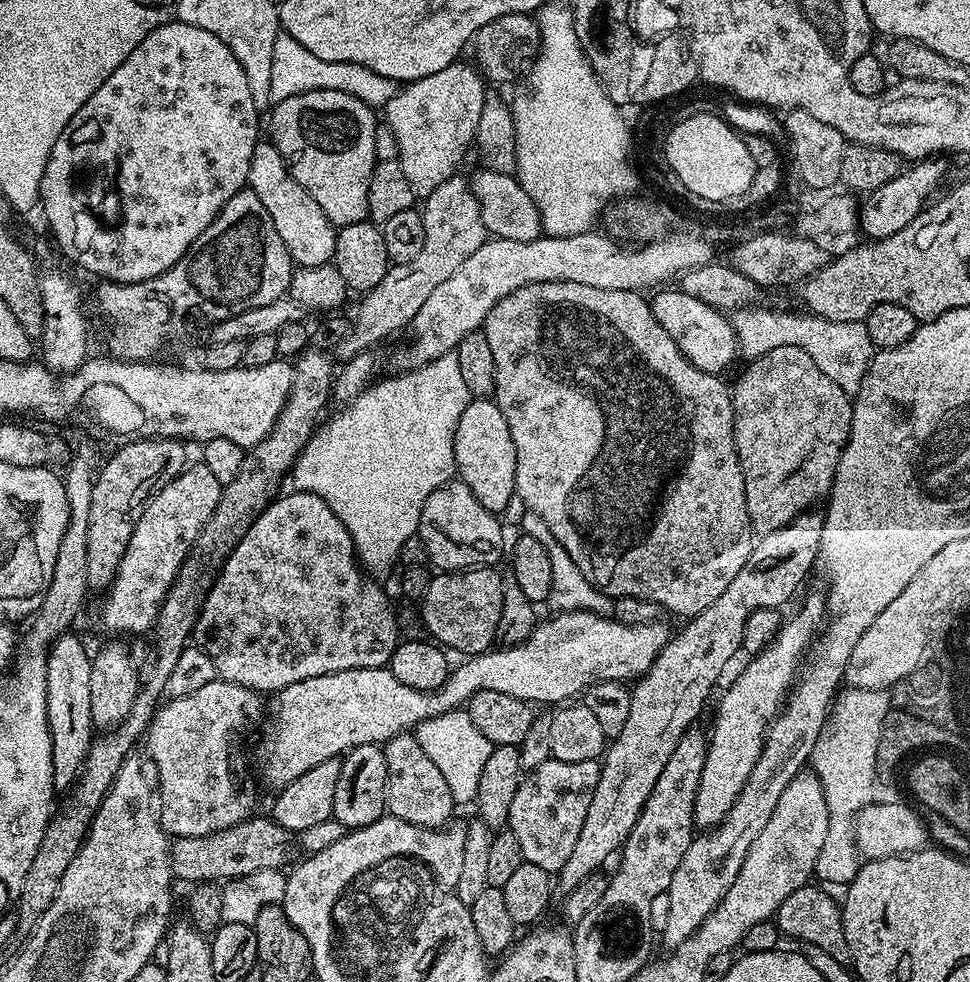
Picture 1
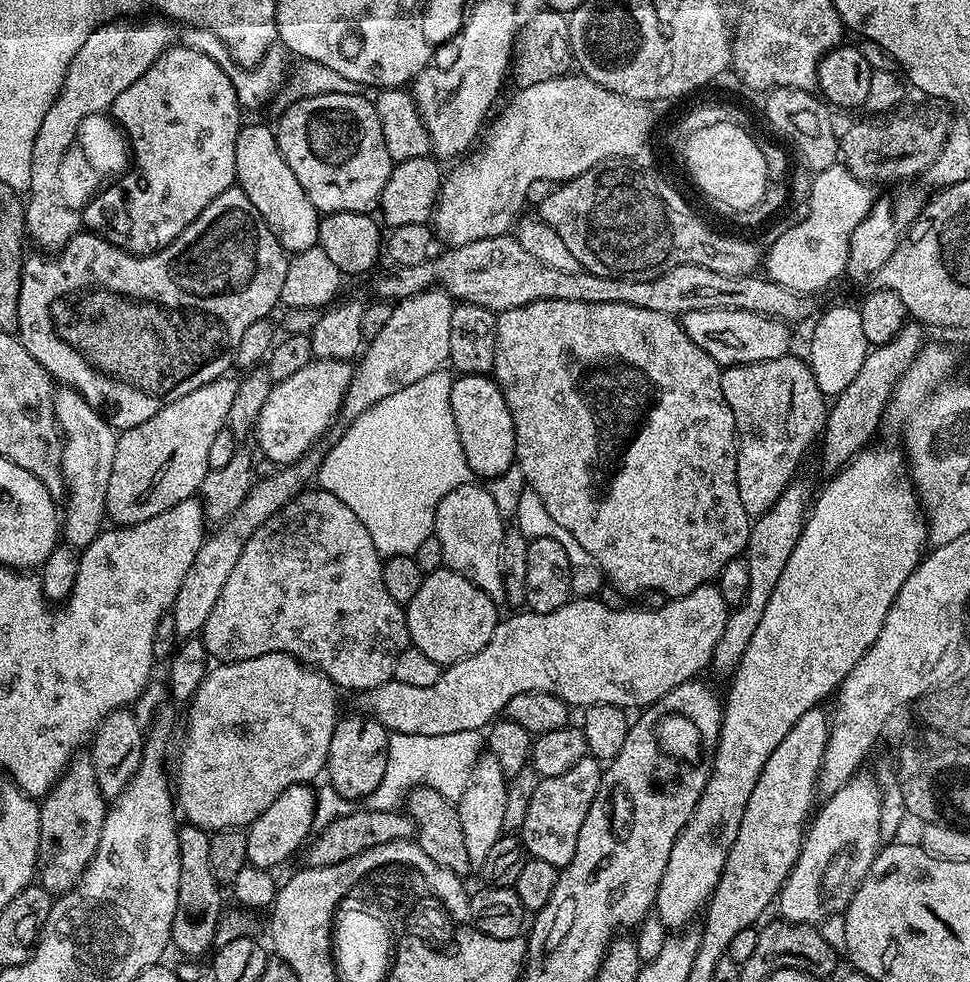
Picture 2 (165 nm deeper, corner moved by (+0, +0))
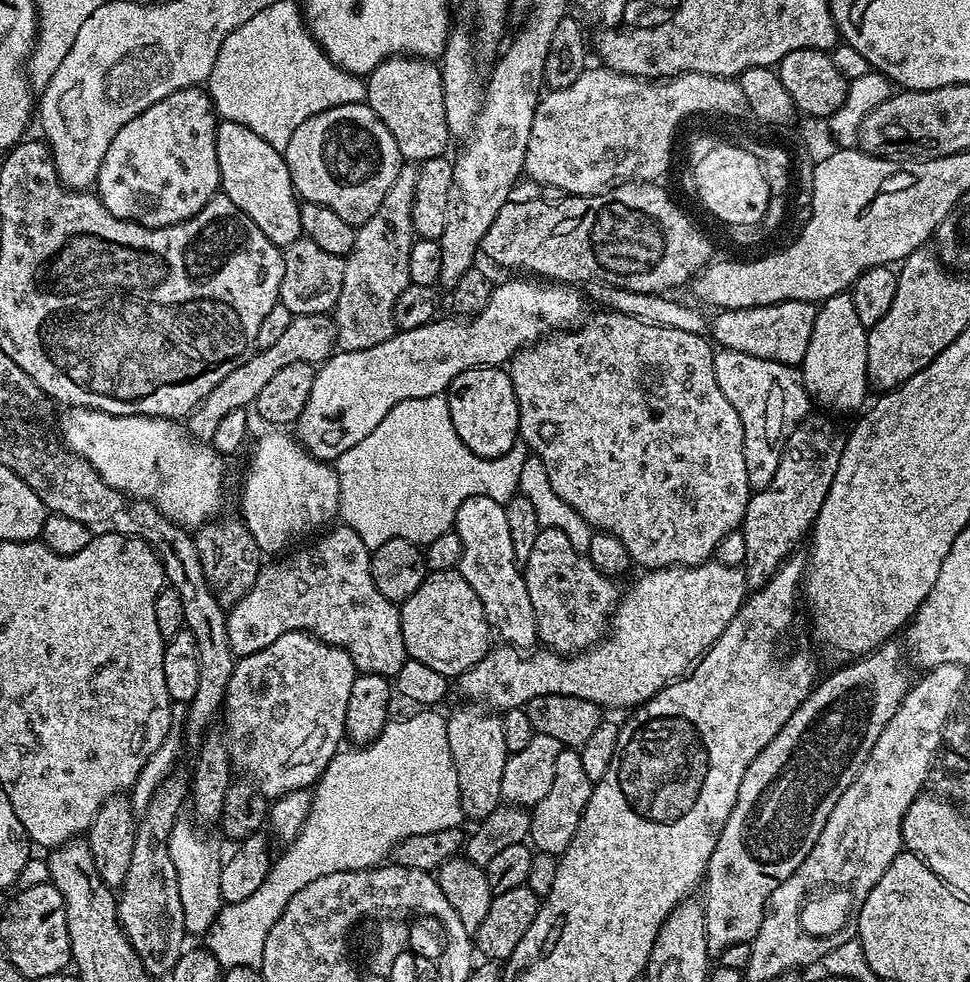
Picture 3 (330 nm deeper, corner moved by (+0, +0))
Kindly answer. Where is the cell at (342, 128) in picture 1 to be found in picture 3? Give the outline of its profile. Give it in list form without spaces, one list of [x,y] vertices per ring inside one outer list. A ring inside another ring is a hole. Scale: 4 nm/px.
[[[364,102],[334,106],[306,118],[282,151],[297,197],[309,204],[330,206],[334,214],[354,226],[365,224],[382,206],[382,198],[394,186],[402,163],[394,134]]]

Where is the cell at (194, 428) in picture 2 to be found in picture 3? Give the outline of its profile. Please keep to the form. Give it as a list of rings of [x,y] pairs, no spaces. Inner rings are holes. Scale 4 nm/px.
[[[306,314],[305,316],[294,316],[290,327],[274,342],[274,346],[266,346],[257,350],[252,357],[238,370],[230,370],[210,394],[200,401],[200,404],[187,417],[186,427],[195,439],[201,442],[211,442],[214,438],[214,429],[218,426],[219,420],[230,410],[239,408],[247,409],[255,401],[256,395],[262,391],[262,386],[282,370],[282,366],[290,366],[290,362],[306,362],[317,366],[324,363],[329,356],[333,355],[336,348],[336,325],[333,324],[331,315]]]

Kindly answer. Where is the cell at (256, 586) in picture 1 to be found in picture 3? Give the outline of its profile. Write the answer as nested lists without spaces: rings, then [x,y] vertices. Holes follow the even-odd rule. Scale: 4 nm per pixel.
[[[343,526],[329,527],[316,539],[311,541],[313,544],[309,548],[297,547],[273,559],[276,560],[273,564],[265,563],[251,590],[237,604],[227,609],[228,637],[233,656],[239,658],[254,654],[282,638],[282,634],[287,632],[309,632],[311,636],[317,636],[329,646],[338,646],[346,650],[346,654],[350,654],[354,662],[357,673],[365,672],[394,678],[410,657],[406,650],[406,642],[402,642],[399,607],[386,599],[378,590],[378,586],[374,586],[374,578],[370,574],[370,549],[366,542],[362,542],[362,538],[358,538],[354,530]]]

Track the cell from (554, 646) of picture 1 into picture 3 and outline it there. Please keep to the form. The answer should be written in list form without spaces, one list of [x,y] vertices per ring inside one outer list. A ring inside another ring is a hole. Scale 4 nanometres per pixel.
[[[714,558],[704,564],[697,564],[695,568],[657,568],[645,571],[643,575],[633,586],[632,593],[629,596],[627,593],[617,604],[606,638],[601,639],[600,643],[587,648],[585,652],[576,653],[575,656],[561,656],[559,652],[547,650],[532,650],[525,654],[519,648],[493,647],[458,678],[460,692],[468,699],[465,701],[487,706],[492,710],[507,710],[523,708],[530,702],[530,698],[538,698],[542,694],[562,694],[570,698],[586,698],[586,702],[599,704],[604,710],[635,710],[667,684],[687,675],[709,646],[722,638],[722,630],[730,626],[734,614],[738,614],[750,595],[743,567],[726,566]]]

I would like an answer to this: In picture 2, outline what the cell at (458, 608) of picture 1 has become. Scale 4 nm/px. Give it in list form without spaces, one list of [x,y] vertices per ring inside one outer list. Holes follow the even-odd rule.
[[[441,567],[425,575],[418,594],[406,606],[408,638],[411,647],[422,650],[442,666],[457,664],[482,650],[490,642],[498,623],[497,601],[462,574]]]

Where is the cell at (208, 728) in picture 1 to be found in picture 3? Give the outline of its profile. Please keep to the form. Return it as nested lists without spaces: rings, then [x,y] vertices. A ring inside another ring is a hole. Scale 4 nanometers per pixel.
[[[287,632],[282,634],[282,638],[278,638],[270,646],[266,646],[249,656],[239,657],[234,670],[230,674],[230,682],[226,686],[224,707],[222,709],[222,721],[224,720],[225,724],[223,727],[226,729],[226,739],[233,769],[247,777],[251,783],[260,789],[263,796],[269,798],[285,796],[294,790],[312,788],[326,770],[329,762],[341,751],[342,745],[340,745],[340,740],[343,741],[345,739],[346,702],[350,702],[350,686],[354,686],[354,678],[357,674],[354,662],[350,658],[350,654],[346,654],[346,650],[342,650],[338,646],[329,646],[326,642],[318,639],[317,636],[311,636],[309,632]]]

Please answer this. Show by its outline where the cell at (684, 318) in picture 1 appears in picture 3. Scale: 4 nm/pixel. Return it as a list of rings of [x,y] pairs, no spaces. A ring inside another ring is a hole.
[[[783,300],[780,304],[767,304],[753,308],[726,308],[715,313],[710,320],[710,336],[720,348],[738,350],[754,358],[766,358],[779,364],[800,366],[806,358],[806,350],[813,333],[817,305],[811,300]]]

